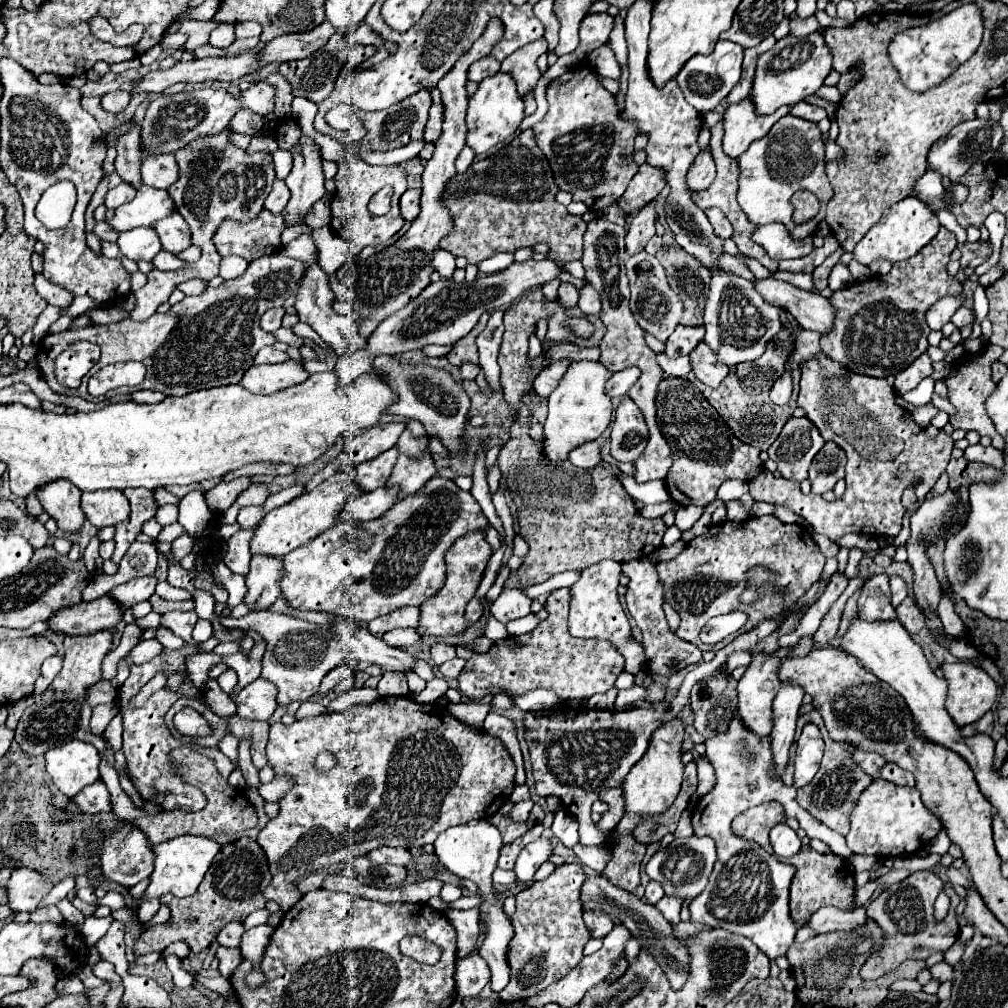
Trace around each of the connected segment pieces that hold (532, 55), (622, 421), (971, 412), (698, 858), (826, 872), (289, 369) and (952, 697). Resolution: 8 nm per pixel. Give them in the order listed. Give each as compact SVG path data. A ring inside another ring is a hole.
M536 39L520 49L516 49L512 55L508 55L502 61L502 69L504 73L510 73L516 79L516 85L520 89L520 93L524 95L526 91L536 87L536 81L540 79L540 69L536 67L536 59L538 55L548 51L548 43L542 39Z
M630 397L618 405L612 421L612 441L610 441L610 455L616 461L634 463L642 457L648 445L648 425L644 421L642 411Z
M986 345L984 351L980 351L978 355L968 355L960 361L960 373L952 379L946 379L946 385L948 385L948 395L950 395L950 403L956 407L956 415L950 415L950 423L956 427L956 429L964 429L964 431L978 431L980 435L988 435L992 439L992 445L996 449L1004 449L1004 437L1000 433L996 433L994 429L994 423L990 421L988 413L986 413L986 399L996 391L996 383L992 381L992 373L990 373L990 367L992 363L996 361L996 357L1002 355L1002 347L998 345Z
M686 837L686 839L674 839L668 847L660 847L652 859L646 865L646 873L652 881L662 883L666 895L674 895L680 899L694 899L698 897L710 877L710 867L714 867L716 861L716 847L710 837Z
M800 851L794 857L788 859L792 865L796 865L796 875L792 879L790 887L790 915L798 925L804 925L808 917L824 907L850 907L854 899L854 869L852 865L838 855L820 855L816 851Z
M290 359L280 365L250 367L242 377L242 387L258 395L270 395L288 385L296 385L304 379L308 379L308 373L304 371L304 367L298 361Z
M958 661L942 665L942 671L948 681L946 709L960 727L978 721L990 711L998 695L998 685L982 667Z

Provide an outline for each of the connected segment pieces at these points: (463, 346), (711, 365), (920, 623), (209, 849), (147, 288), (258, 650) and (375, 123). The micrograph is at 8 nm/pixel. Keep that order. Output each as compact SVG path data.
M483 313L468 337L462 337L462 341L456 343L456 347L448 353L448 361L452 365L462 365L462 363L471 362L478 364L478 352L476 346L476 338L486 327L489 319L489 313Z
M704 341L698 343L698 347L690 353L690 359L696 377L710 387L720 385L728 375L728 367L716 361L716 355L712 353L712 349L708 349L708 345L704 345Z
M908 595L898 607L896 607L896 613L898 613L898 619L900 623L904 625L904 629L910 633L910 635L916 635L922 627L924 627L924 613L922 609L916 605L916 601L912 601L912 595Z
M180 835L166 843L154 845L154 853L156 853L154 873L150 875L150 885L144 891L144 895L140 899L132 901L134 907L138 907L142 901L148 901L148 899L154 899L154 897L166 895L166 893L172 893L176 897L192 895L198 889L204 873L208 871L214 855L220 853L220 849L222 849L220 843L216 843L210 837L202 837L202 835Z
M226 127L224 131L216 135L206 135L206 137L196 137L182 149L178 149L176 161L180 167L180 177L176 183L168 187L170 197L174 199L176 211L186 219L192 231L192 243L202 249L202 257L192 263L188 269L178 269L178 271L150 271L148 273L148 283L134 291L136 297L136 307L132 309L130 317L134 321L144 321L156 313L156 309L168 301L172 291L176 289L178 283L184 283L188 279L204 279L210 281L212 277L218 275L218 265L220 265L220 255L212 243L212 233L218 229L220 221L224 217L232 217L238 221L248 221L256 213L260 213L264 199L268 197L272 189L272 181L276 179L274 173L274 163L272 155L268 153L248 153L246 149L240 149L232 145L232 129Z
M258 643L248 653L242 651L242 653L230 655L230 657L222 657L222 661L228 667L234 667L234 671L238 673L238 685L230 697L236 697L248 683L252 683L260 677L260 667L262 667L260 659L262 659L264 651L266 651L266 643Z
M418 91L404 101L382 109L382 111L360 111L358 115L362 117L364 127L368 129L366 137L360 141L360 149L370 149L370 151L390 151L402 145L408 145L410 141L418 141L424 137L424 127L428 121L428 109L432 105L432 97L428 91Z

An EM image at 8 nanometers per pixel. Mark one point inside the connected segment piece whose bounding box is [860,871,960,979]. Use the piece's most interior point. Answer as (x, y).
(905, 911)

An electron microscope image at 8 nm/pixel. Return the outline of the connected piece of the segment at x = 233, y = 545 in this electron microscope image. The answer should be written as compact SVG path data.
M248 529L248 531L238 531L236 535L232 535L228 539L228 549L224 555L224 563L228 569L232 569L234 573L246 575L248 573L248 565L250 565L250 539L254 537L256 529Z

